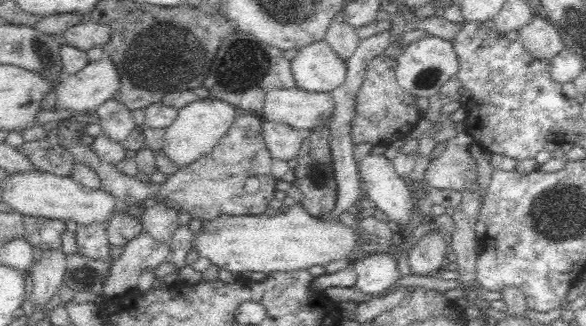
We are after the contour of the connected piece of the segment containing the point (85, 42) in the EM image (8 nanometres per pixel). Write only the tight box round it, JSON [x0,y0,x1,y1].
[64,19,111,50]

